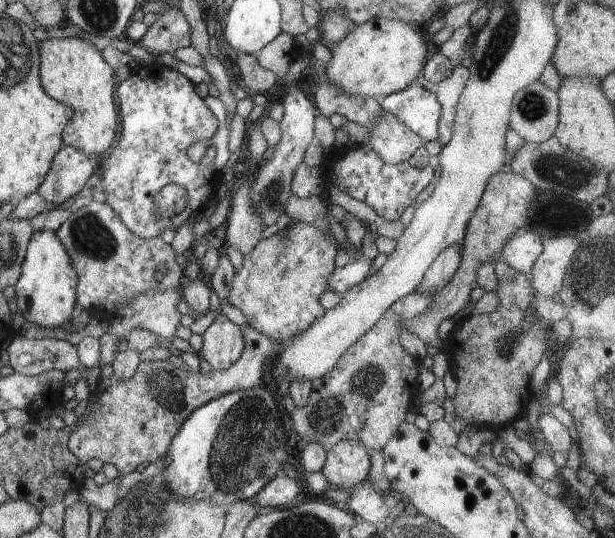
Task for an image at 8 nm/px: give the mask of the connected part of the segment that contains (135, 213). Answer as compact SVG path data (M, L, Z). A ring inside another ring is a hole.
M159 63L140 65L131 72L127 80L118 81L115 99L119 118L121 118L121 135L109 156L103 160L102 164L97 163L97 166L103 167L102 198L133 234L142 239L154 239L161 236L164 230L177 230L193 214L206 210L208 203L216 196L224 173L215 169L213 164L216 154L215 146L209 145L199 162L189 158L188 148L195 142L210 140L217 130L218 120L205 105L204 99L195 93L195 85L186 76ZM171 183L180 184L185 188L188 194L187 204L183 212L176 217L158 219L153 212L154 196L166 184Z

